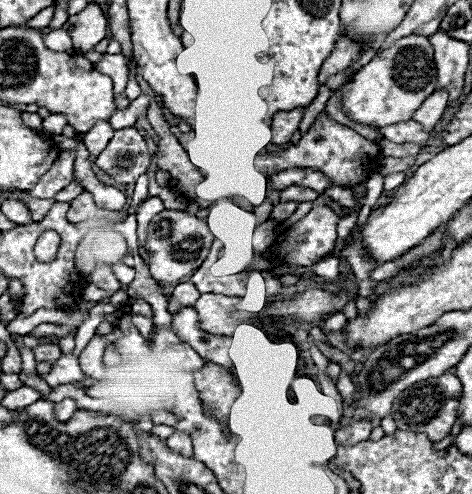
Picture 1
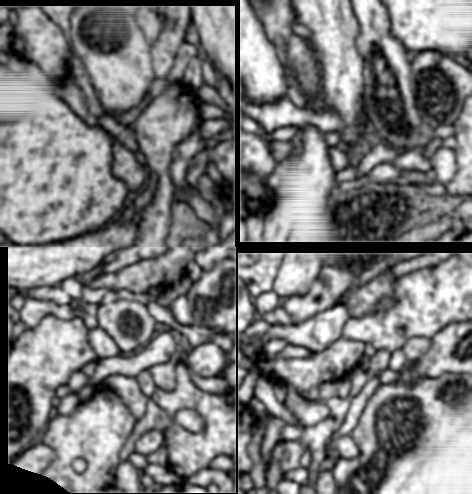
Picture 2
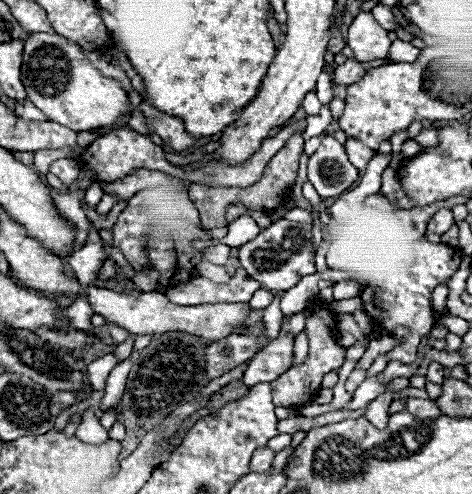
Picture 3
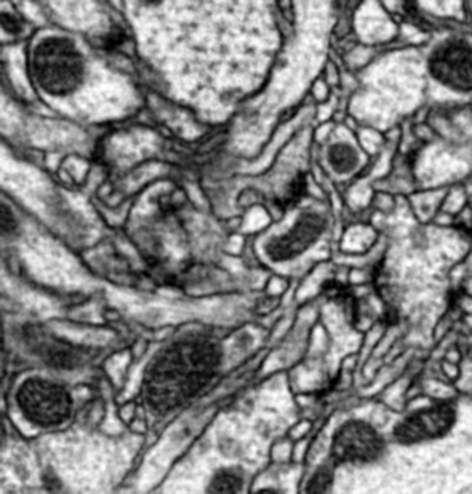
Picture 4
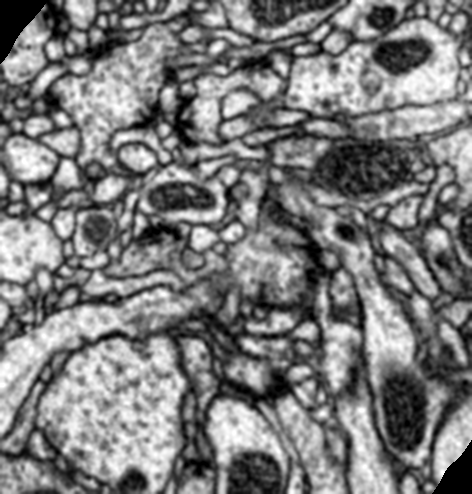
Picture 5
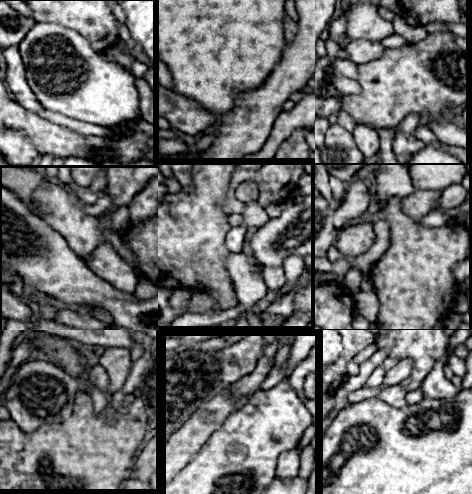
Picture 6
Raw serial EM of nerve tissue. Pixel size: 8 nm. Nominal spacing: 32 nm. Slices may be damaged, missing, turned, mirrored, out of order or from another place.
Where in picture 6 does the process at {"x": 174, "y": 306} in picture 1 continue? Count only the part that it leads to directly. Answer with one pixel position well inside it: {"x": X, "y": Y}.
{"x": 275, "y": 278}

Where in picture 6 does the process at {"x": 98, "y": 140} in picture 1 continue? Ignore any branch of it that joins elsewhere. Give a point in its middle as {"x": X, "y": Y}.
{"x": 366, "y": 138}

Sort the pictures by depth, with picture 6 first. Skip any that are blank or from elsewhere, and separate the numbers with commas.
6, 5, 4, 3, 2, 1

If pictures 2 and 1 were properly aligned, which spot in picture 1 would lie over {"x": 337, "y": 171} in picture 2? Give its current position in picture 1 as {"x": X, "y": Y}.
{"x": 321, "y": 328}

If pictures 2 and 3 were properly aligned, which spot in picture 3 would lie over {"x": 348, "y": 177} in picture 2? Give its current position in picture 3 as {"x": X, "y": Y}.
{"x": 130, "y": 344}

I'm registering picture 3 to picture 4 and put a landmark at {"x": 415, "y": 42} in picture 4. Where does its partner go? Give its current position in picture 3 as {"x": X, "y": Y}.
{"x": 409, "y": 59}

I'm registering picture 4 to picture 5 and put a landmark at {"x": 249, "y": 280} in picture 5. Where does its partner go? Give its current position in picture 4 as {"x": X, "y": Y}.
{"x": 194, "y": 217}

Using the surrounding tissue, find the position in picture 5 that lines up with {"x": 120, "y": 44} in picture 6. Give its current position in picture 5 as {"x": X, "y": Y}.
{"x": 190, "y": 456}

